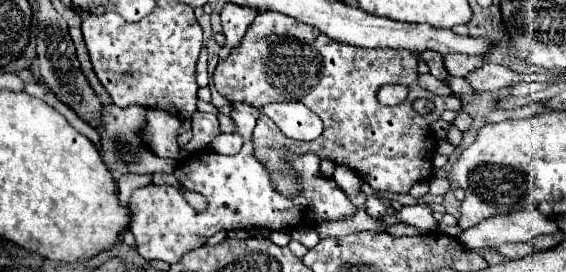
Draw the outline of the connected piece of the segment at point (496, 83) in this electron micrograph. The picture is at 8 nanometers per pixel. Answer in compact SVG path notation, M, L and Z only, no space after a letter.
M484 63L484 67L476 69L476 73L468 73L466 81L472 85L474 91L498 91L518 81L536 81L536 75L518 75L508 67Z

